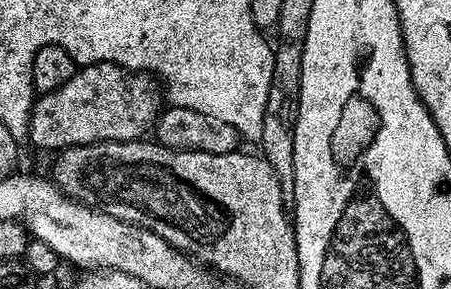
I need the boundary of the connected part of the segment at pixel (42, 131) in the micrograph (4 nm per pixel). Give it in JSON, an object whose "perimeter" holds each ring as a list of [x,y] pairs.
{"perimeter":[[[86,64],[70,80],[63,82],[63,86],[34,99],[33,110],[29,113],[27,140],[35,147],[46,148],[53,153],[80,144],[98,144],[104,140],[139,140],[146,135],[148,128],[150,131],[154,127],[162,108],[163,92],[152,75],[130,72],[118,64]]]}

